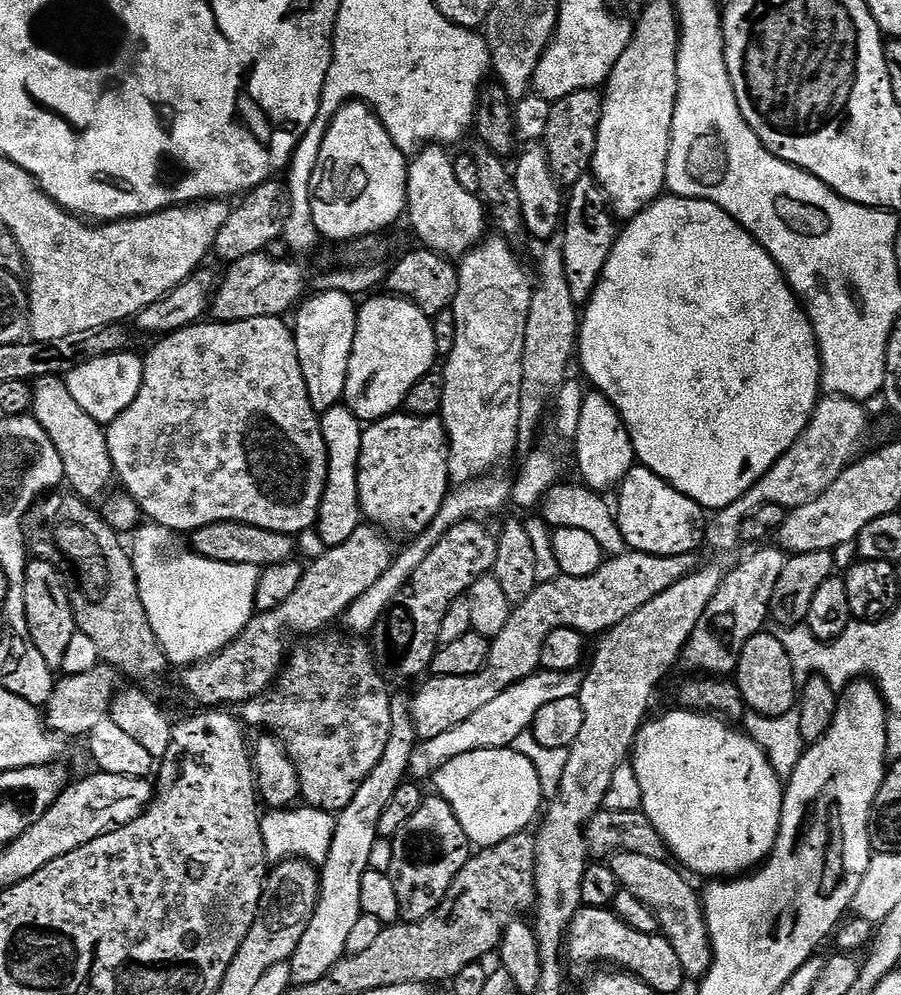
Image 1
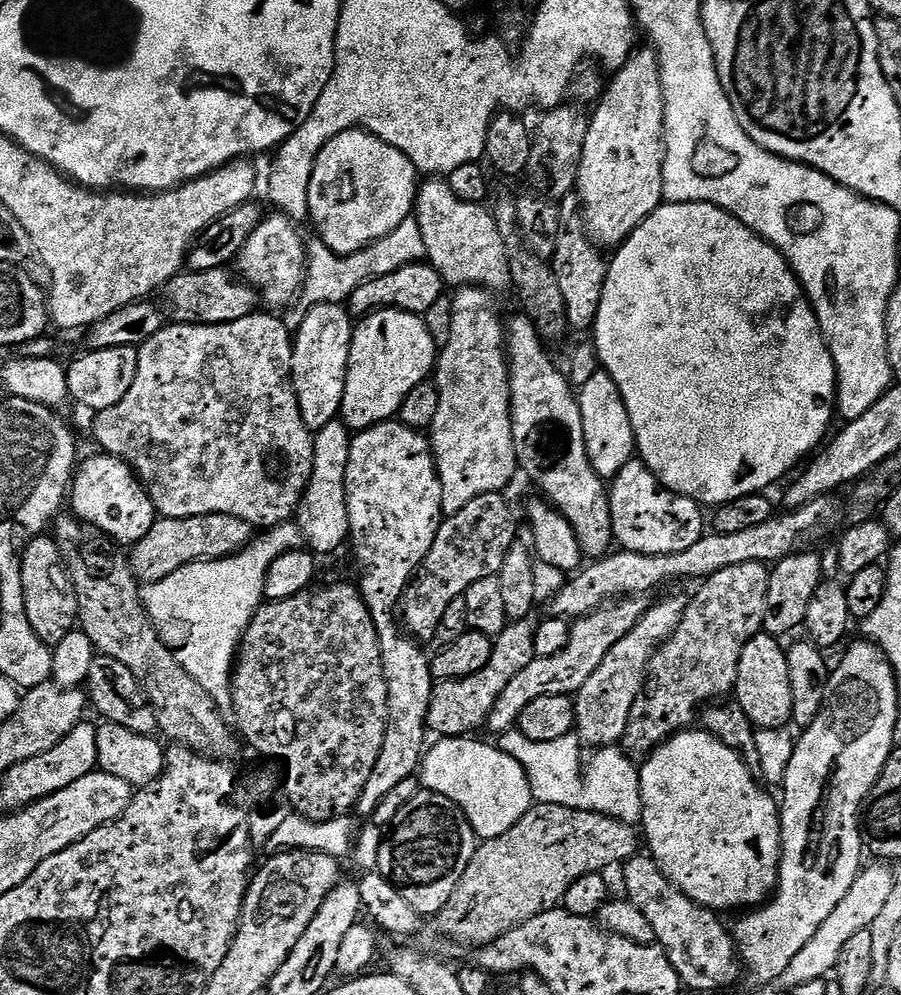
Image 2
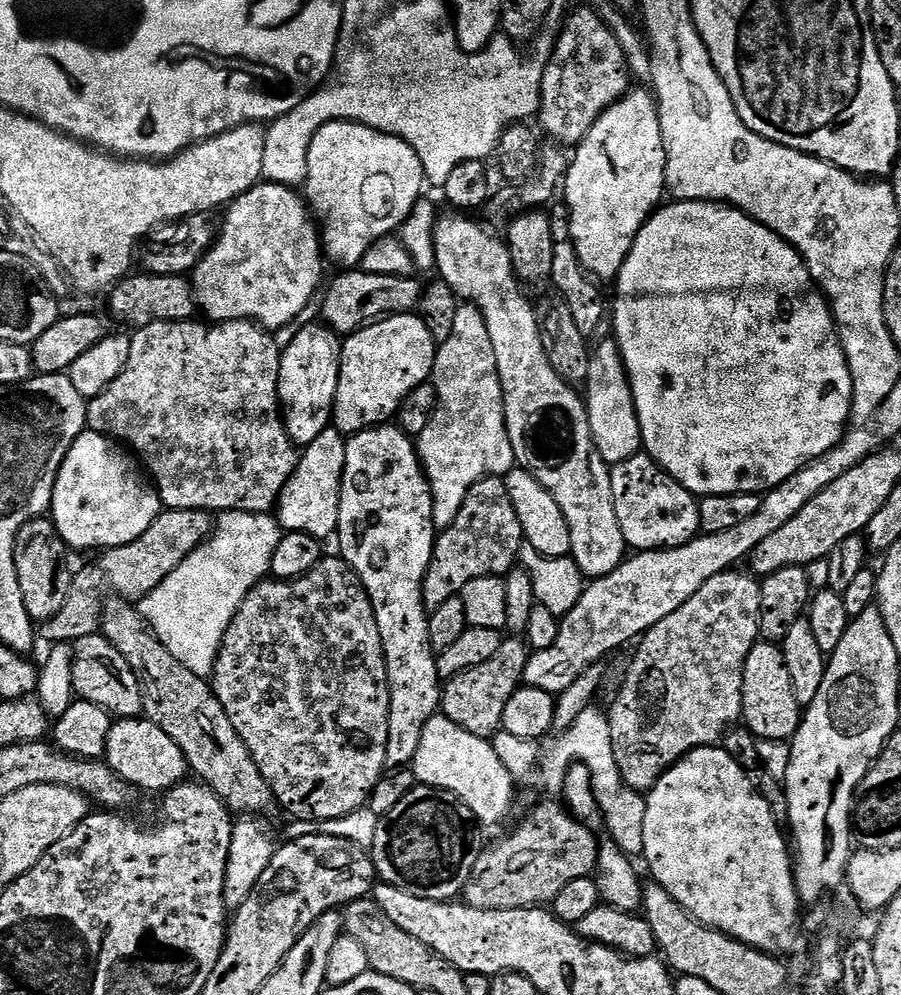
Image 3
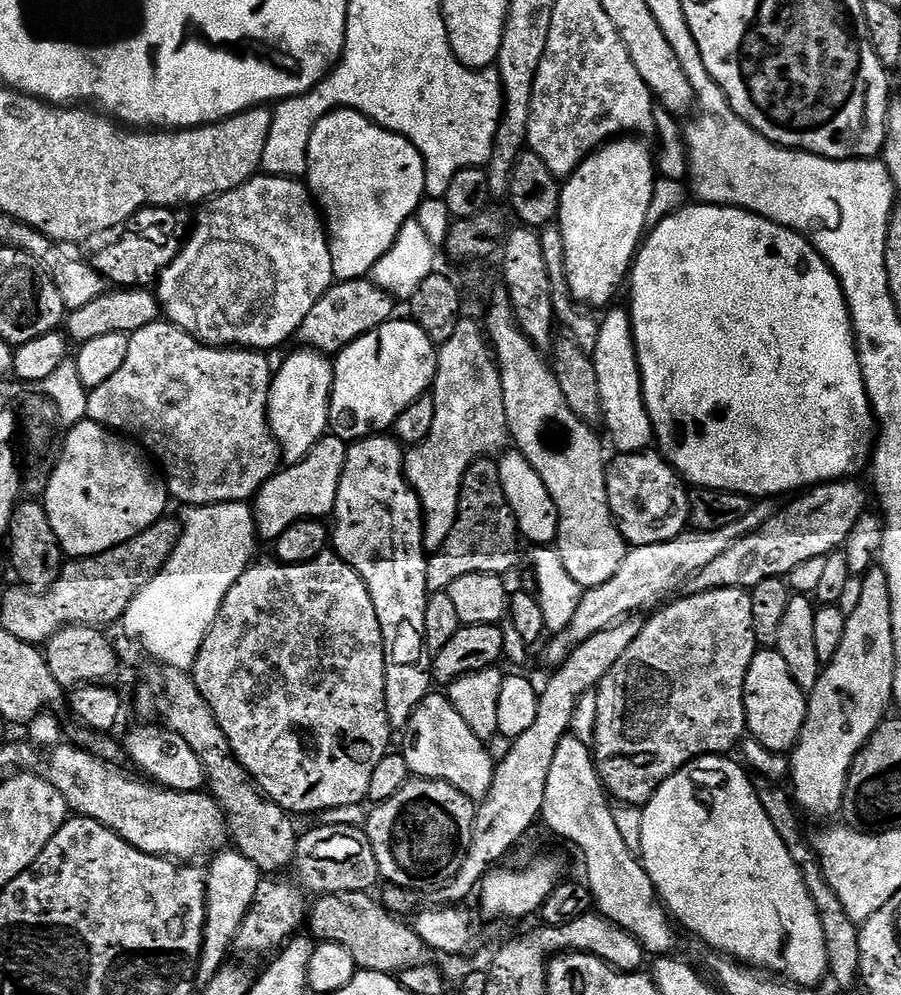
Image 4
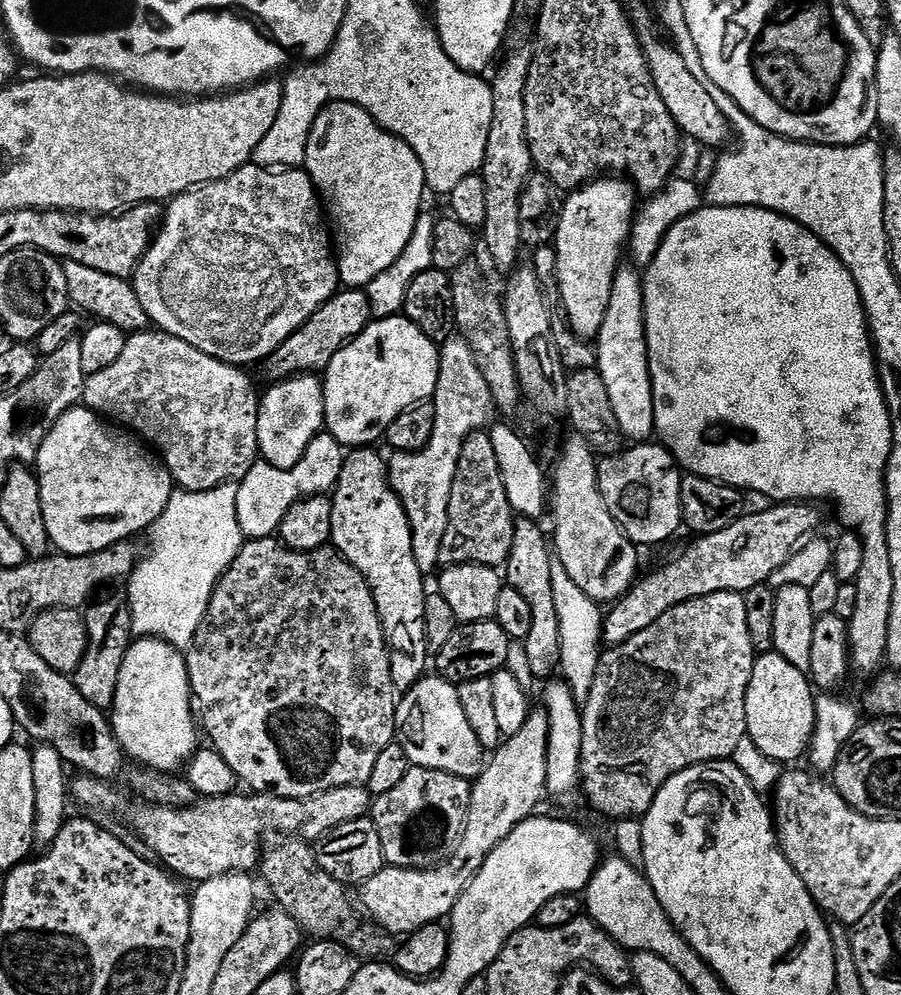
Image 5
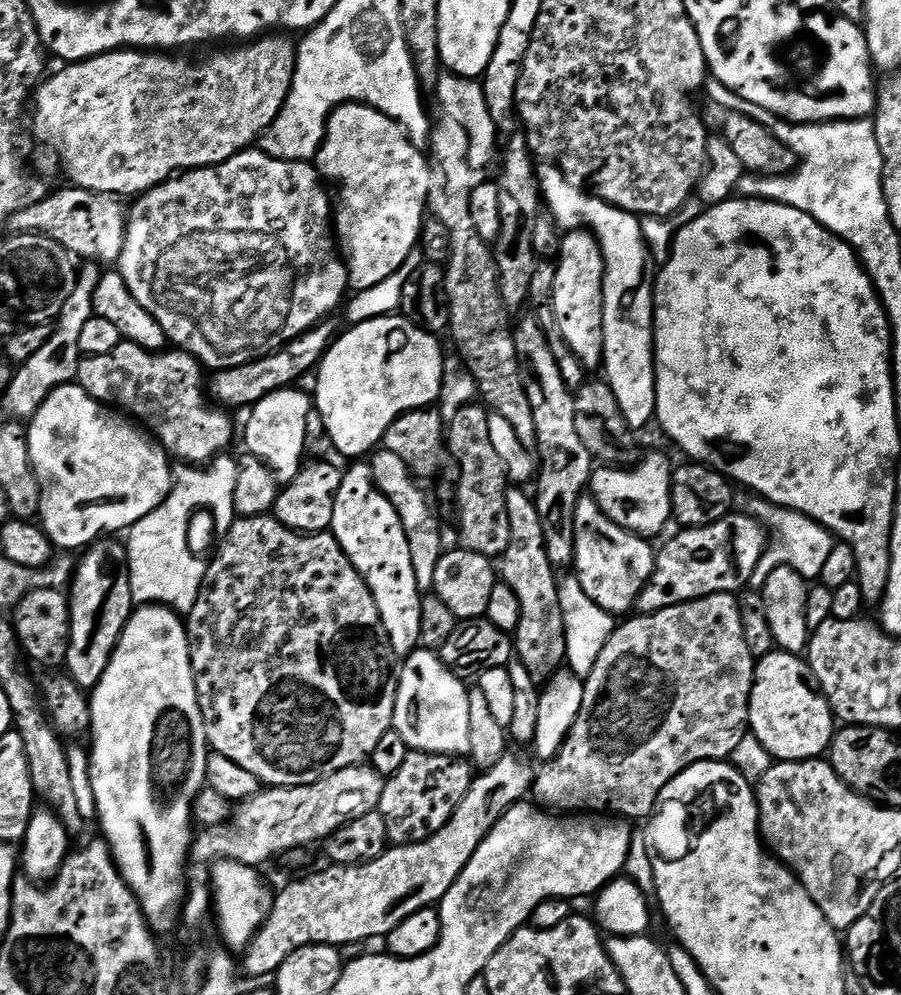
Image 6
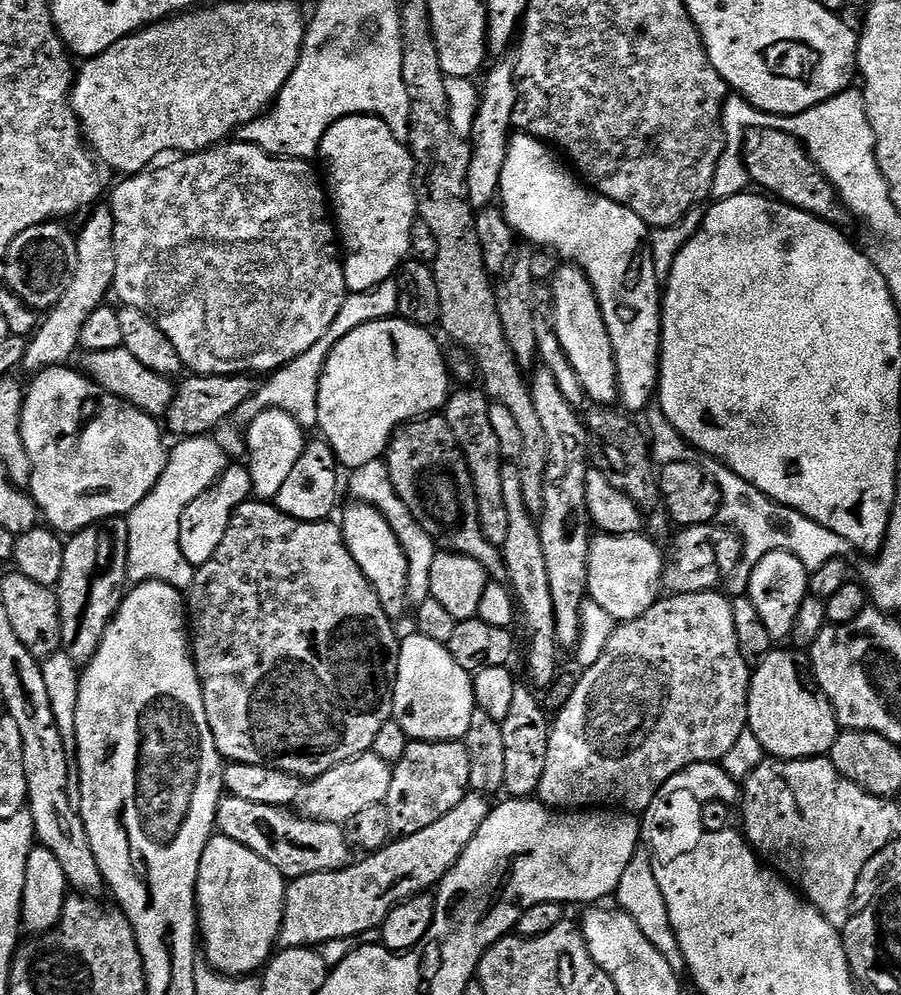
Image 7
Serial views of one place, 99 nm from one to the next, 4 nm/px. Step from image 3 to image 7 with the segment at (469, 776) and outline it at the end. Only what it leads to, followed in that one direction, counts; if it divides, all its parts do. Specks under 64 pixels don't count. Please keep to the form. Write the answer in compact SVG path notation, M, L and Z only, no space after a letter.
M419 634L403 637L400 640L400 657L396 671L394 690L394 710L396 725L400 727L409 741L414 740L458 740L463 741L470 726L470 718L476 706L476 695L472 689L472 676L449 654L447 647Z

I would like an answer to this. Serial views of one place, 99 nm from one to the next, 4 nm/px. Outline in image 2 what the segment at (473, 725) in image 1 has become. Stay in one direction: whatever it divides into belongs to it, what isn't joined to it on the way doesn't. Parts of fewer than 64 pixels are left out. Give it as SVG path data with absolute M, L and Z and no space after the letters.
M628 594L623 598L613 599L607 604L601 604L588 615L579 617L572 624L570 642L566 650L553 656L537 656L530 662L530 666L514 674L502 698L498 698L494 710L488 715L487 731L490 730L493 734L513 731L517 727L522 710L526 710L526 706L530 706L534 698L544 698L550 694L559 696L575 694L586 682L586 678L590 678L590 674L598 670L602 658L610 654L610 646L614 646L621 638L626 638L626 634L630 634L630 630L638 626L638 622L650 607L649 601L644 600L647 599L643 595Z

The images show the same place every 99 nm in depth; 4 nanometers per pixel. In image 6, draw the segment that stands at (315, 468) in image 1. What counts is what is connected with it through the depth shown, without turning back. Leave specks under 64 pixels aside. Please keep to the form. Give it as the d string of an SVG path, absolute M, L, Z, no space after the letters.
M121 342L117 348L110 350L110 354L84 356L77 370L75 383L80 384L82 390L86 390L86 394L99 400L101 404L115 406L121 413L139 422L168 451L169 457L177 461L180 459L185 465L210 464L217 456L231 449L228 448L232 444L232 420L228 417L231 415L225 409L210 403L206 395L205 369L200 361L188 352L179 350L147 352L137 344Z

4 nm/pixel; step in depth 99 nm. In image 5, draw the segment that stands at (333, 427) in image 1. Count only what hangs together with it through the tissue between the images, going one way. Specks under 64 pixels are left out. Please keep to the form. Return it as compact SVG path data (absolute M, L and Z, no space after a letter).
M327 430L320 432L310 442L306 454L290 470L278 470L278 466L266 463L263 458L257 459L254 466L250 466L248 473L236 484L238 490L238 526L243 529L245 537L253 540L261 540L267 536L275 537L282 526L282 518L290 514L290 506L294 506L307 496L322 496L331 493L335 489L338 478L342 474L344 457L346 455L345 445L340 444Z

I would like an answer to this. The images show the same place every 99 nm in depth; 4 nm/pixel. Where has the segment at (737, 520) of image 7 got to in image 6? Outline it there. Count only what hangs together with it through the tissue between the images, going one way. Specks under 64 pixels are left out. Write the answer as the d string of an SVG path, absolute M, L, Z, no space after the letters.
M744 494L741 500L739 497L738 508L743 515L759 520L768 533L768 548L758 562L758 570L754 570L752 575L753 589L763 589L766 578L770 578L770 574L779 568L793 568L805 580L819 581L822 566L826 563L826 557L829 556L834 543L834 537L827 528L823 528L818 521L812 520L806 514L789 508L779 508L777 504L771 504L763 496L755 494Z

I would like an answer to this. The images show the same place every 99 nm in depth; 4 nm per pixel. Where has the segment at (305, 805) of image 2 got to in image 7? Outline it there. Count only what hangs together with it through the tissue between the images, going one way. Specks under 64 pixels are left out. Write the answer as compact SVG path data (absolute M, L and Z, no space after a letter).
M255 498L245 500L234 510L230 526L218 550L214 550L214 558L196 568L192 587L186 592L186 616L190 621L190 655L202 686L206 722L210 722L210 734L214 734L216 749L225 761L277 768L307 782L326 774L326 770L338 766L338 762L346 762L358 754L372 751L378 730L393 719L400 640L392 629L395 628L393 621L388 619L386 610L382 610L382 602L378 602L378 594L370 586L366 574L362 574L358 562L354 562L339 523L331 519L306 522L290 518L275 503Z

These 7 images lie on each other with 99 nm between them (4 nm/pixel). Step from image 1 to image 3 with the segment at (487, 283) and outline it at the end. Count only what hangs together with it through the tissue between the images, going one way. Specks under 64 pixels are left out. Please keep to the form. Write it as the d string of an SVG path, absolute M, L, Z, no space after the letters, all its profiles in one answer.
M461 303L458 314L454 314L454 331L446 342L437 347L430 383L436 388L438 406L434 410L434 418L430 418L430 426L415 437L414 443L432 491L434 526L437 530L443 530L452 525L454 518L458 518L458 510L462 510L462 502L466 502L466 494L474 482L487 476L503 478L516 464L514 446L510 446L510 434L506 430L504 391L498 378L498 362L494 362L494 342L490 342L482 310L473 304Z

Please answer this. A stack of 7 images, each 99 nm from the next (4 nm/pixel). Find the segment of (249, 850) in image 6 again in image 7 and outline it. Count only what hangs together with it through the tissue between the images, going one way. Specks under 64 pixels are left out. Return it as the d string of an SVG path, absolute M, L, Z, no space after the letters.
M374 751L363 752L346 762L338 762L326 774L307 781L305 790L298 800L298 808L310 820L330 822L344 825L358 810L366 810L366 806L378 806L390 794L393 765L386 762L386 758L378 758Z

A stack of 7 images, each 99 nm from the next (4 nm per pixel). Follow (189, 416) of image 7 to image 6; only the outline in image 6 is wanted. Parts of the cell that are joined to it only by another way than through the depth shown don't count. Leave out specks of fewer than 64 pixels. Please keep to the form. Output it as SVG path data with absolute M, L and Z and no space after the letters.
M332 318L321 320L310 331L303 332L298 338L284 344L277 352L263 356L261 360L251 360L242 366L213 371L206 384L207 395L225 410L233 410L232 408L248 410L253 404L262 402L262 398L283 388L293 387L300 382L296 380L302 379L308 371L311 373L328 353L329 346L338 335L338 327L336 328L334 321Z

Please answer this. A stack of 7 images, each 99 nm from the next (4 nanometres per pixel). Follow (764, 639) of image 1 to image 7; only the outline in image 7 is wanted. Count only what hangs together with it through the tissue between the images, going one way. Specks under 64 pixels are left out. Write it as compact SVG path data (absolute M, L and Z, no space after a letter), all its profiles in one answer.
M774 650L755 665L752 674L752 685L748 691L748 727L747 731L762 742L765 753L777 760L810 760L813 756L827 757L832 751L838 735L836 715L832 703L824 697L816 685L816 678L812 674L809 657L803 651L780 652Z

